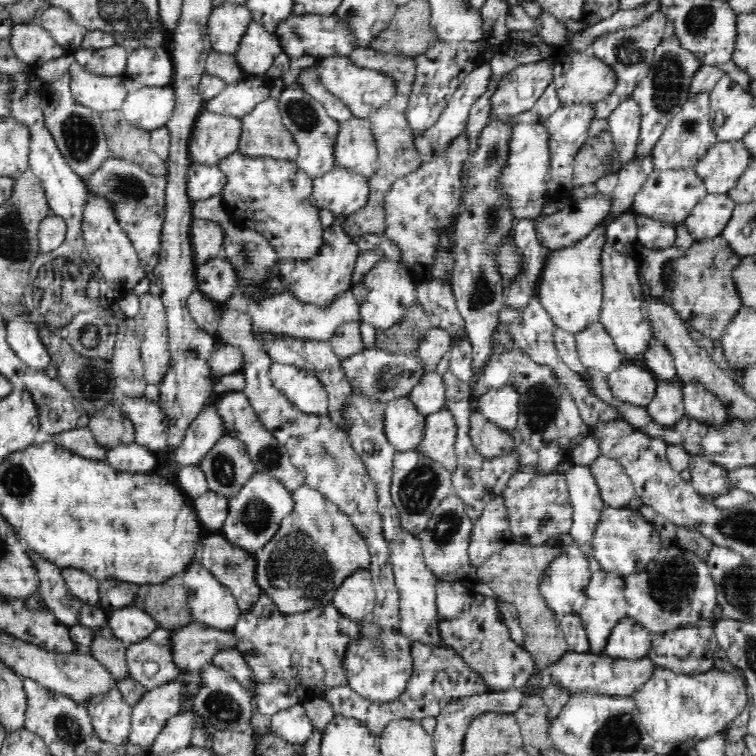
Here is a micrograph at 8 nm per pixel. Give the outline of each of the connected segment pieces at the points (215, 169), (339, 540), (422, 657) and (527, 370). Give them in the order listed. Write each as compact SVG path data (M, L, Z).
M192 164L188 168L188 194L192 201L204 200L223 194L228 184L226 173L219 165Z
M302 483L290 491L290 500L292 509L282 518L276 534L262 549L254 552L254 555L257 560L257 581L264 594L275 600L282 612L299 613L320 604L332 604L337 588L354 572L354 568L369 568L370 555L367 554L366 544L349 516L318 489Z
M418 640L410 641L410 656L414 665L412 678L401 698L393 703L372 703L347 687L326 689L318 697L330 705L334 715L356 719L364 723L364 726L370 729L371 736L380 742L386 736L385 728L390 723L401 720L421 721L426 716L435 717L443 708L446 708L447 704L456 699L489 692L482 676L474 672L453 648L447 647L442 642L424 644Z
M514 348L489 360L479 376L478 395L506 385L514 387L519 397L517 426L510 431L519 464L538 464L550 469L552 465L570 461L572 451L589 436L590 426L584 422L570 389L557 377L553 367L532 361L525 350Z

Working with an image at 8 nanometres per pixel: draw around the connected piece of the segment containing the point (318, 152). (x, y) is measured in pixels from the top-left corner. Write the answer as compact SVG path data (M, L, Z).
M297 80L282 89L280 96L276 98L276 104L284 128L299 146L299 156L295 160L298 168L311 177L322 176L324 172L332 170L335 166L331 153L340 124L326 115L322 105Z

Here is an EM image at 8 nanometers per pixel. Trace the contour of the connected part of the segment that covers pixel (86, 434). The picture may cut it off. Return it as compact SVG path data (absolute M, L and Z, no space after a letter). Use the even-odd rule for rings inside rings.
M89 427L52 434L50 443L54 443L56 447L69 450L76 456L93 461L104 461L107 451L98 445Z

